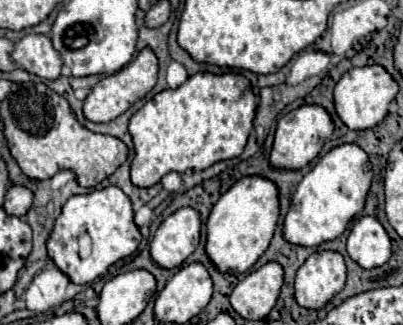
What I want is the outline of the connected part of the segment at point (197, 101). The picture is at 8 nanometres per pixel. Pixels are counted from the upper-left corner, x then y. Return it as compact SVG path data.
M196 73L188 77L186 83L180 85L178 89L166 89L154 95L142 109L138 109L132 115L128 125L134 143L134 159L130 165L132 183L144 189L156 185L170 171L176 173L184 173L188 169L202 171L218 161L238 157L248 141L254 111L256 111L256 95L252 91L252 85L246 77L236 73L224 73L224 75Z

